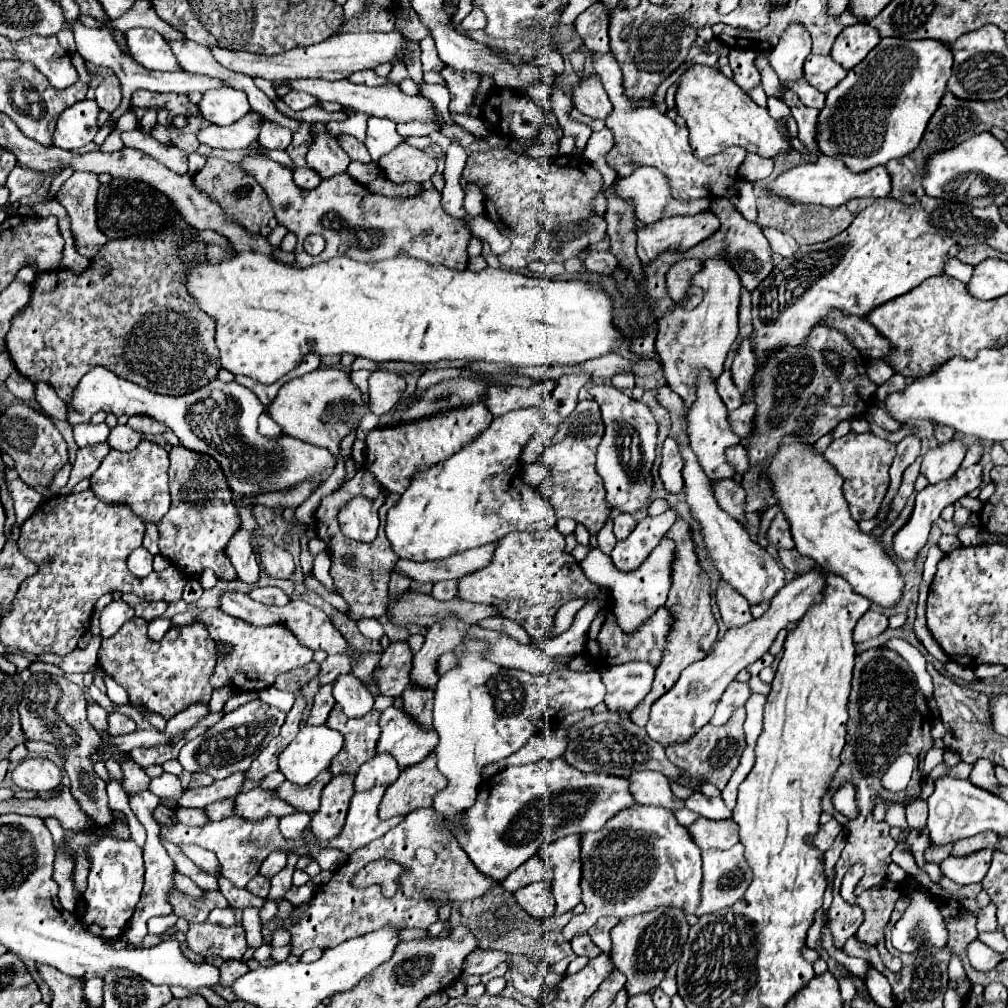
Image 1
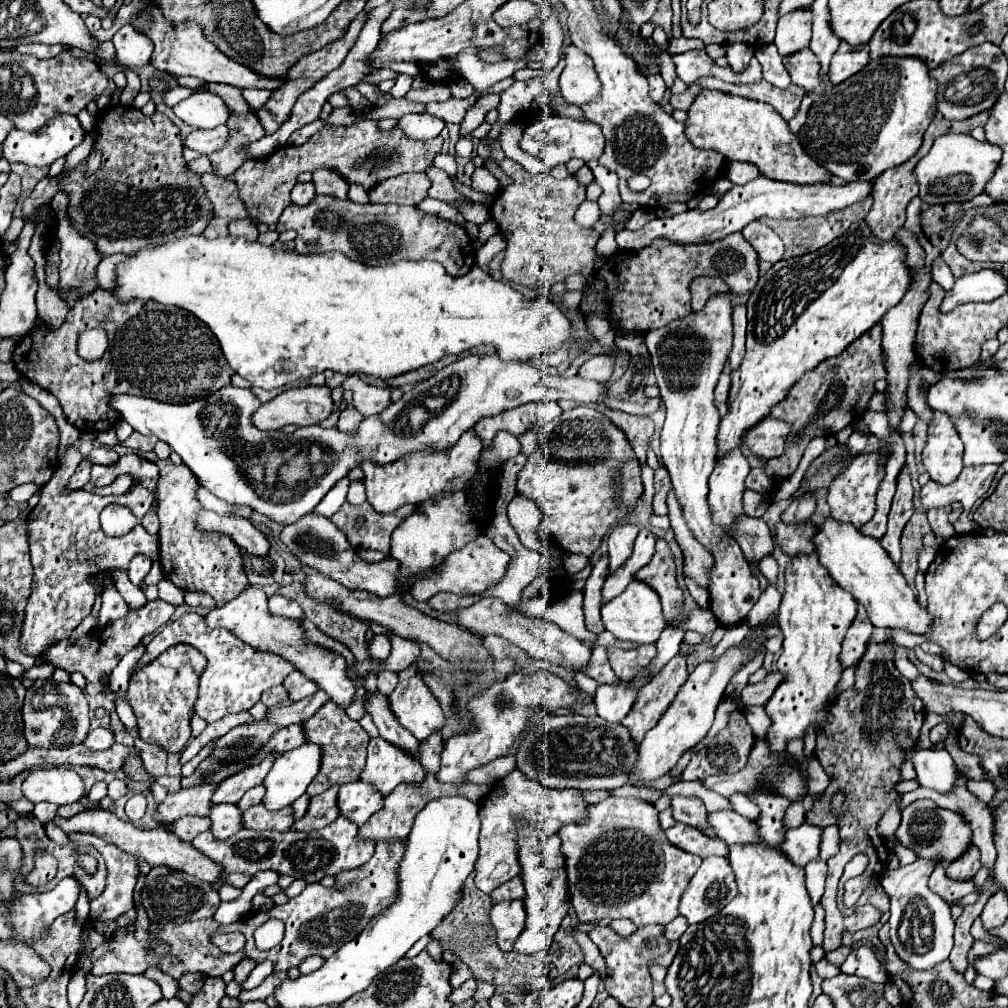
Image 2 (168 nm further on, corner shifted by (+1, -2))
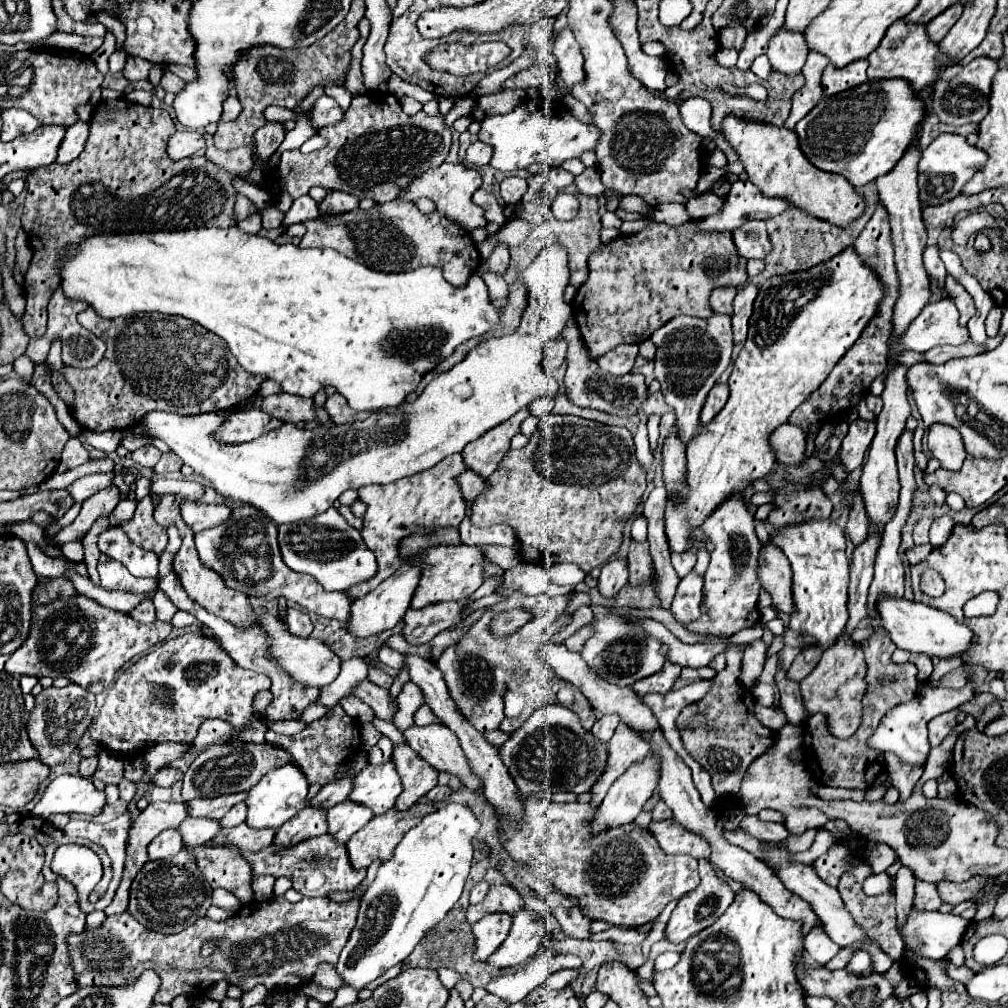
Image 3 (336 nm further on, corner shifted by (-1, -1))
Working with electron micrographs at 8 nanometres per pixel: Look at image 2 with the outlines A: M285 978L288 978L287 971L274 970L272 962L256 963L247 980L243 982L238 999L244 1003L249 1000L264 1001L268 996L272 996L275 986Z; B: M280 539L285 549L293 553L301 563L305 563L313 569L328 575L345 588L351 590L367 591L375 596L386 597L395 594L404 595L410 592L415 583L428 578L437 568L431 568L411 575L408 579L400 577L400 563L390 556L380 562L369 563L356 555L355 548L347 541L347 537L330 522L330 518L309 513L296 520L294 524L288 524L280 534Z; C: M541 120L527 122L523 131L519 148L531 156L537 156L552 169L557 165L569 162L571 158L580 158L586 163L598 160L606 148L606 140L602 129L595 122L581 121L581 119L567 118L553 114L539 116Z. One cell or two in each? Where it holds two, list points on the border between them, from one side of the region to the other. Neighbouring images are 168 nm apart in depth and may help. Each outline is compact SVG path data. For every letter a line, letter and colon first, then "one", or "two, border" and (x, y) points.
A: two, border (274, 971), (255, 987), (242, 990)
B: one
C: one

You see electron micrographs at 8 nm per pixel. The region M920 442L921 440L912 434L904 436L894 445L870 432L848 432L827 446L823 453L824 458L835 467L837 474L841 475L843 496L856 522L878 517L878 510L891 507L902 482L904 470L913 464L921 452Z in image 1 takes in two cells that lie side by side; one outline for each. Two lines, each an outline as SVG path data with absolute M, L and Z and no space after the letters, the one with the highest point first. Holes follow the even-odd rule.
M848 432L845 436L831 441L824 451L824 458L835 467L837 474L841 475L843 496L856 522L879 516L876 512L882 510L881 504L890 483L889 469L896 454L896 445L870 432Z
M911 434L904 436L904 438L896 444L897 454L889 469L890 483L889 488L886 491L886 496L884 496L881 504L882 509L889 509L891 507L894 497L897 495L898 488L902 482L904 470L913 464L914 460L916 460L921 452L920 442L921 440L917 438L917 436Z

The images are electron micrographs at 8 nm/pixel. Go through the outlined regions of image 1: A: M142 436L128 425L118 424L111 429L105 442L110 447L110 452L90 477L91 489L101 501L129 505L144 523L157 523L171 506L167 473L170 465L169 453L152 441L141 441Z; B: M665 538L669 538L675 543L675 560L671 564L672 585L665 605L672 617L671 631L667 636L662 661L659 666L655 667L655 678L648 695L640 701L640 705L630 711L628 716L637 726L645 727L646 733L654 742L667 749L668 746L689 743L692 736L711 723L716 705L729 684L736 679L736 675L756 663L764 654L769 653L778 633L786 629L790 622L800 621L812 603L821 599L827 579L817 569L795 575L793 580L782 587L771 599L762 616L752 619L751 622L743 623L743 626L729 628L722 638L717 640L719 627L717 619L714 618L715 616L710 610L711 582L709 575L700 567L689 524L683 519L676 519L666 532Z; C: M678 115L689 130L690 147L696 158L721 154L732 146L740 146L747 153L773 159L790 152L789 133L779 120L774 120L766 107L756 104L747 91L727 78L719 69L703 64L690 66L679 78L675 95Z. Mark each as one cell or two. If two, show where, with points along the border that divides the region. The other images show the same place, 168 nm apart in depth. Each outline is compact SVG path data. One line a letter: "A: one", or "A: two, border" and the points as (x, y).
A: two, border (141, 441), (129, 450), (110, 449)
B: two, border (717, 640), (704, 657), (690, 663), (680, 673), (677, 680), (651, 705), (645, 726)
C: one

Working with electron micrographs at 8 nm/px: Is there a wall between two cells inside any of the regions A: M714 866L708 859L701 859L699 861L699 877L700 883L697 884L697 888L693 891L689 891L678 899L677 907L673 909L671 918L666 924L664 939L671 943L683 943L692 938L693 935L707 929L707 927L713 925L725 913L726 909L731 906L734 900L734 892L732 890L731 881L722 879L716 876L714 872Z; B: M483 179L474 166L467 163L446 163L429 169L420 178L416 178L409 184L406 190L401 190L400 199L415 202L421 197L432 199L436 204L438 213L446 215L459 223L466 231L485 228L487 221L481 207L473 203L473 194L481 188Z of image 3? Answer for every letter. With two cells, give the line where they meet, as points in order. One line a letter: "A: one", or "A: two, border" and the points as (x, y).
A: one
B: one

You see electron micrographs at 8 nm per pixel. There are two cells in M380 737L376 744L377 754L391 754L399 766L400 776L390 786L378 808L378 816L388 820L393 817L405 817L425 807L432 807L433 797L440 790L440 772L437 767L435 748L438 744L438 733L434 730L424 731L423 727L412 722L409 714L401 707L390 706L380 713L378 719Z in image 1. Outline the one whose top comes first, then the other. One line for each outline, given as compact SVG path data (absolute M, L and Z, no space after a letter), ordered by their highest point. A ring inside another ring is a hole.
M390 706L380 713L378 719L380 737L376 744L377 754L391 754L403 771L418 765L428 757L438 744L438 733L424 731L412 722L401 707Z
M435 751L418 765L401 771L400 776L390 786L378 808L378 816L388 820L405 817L425 807L432 807L433 797L440 790L440 772Z

